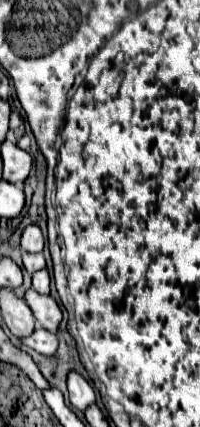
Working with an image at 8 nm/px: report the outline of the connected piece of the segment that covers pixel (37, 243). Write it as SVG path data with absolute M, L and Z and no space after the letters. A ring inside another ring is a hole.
M28 225L24 231L22 231L22 239L20 239L20 245L24 251L28 253L40 253L44 249L44 239L42 239L42 231L38 225Z

